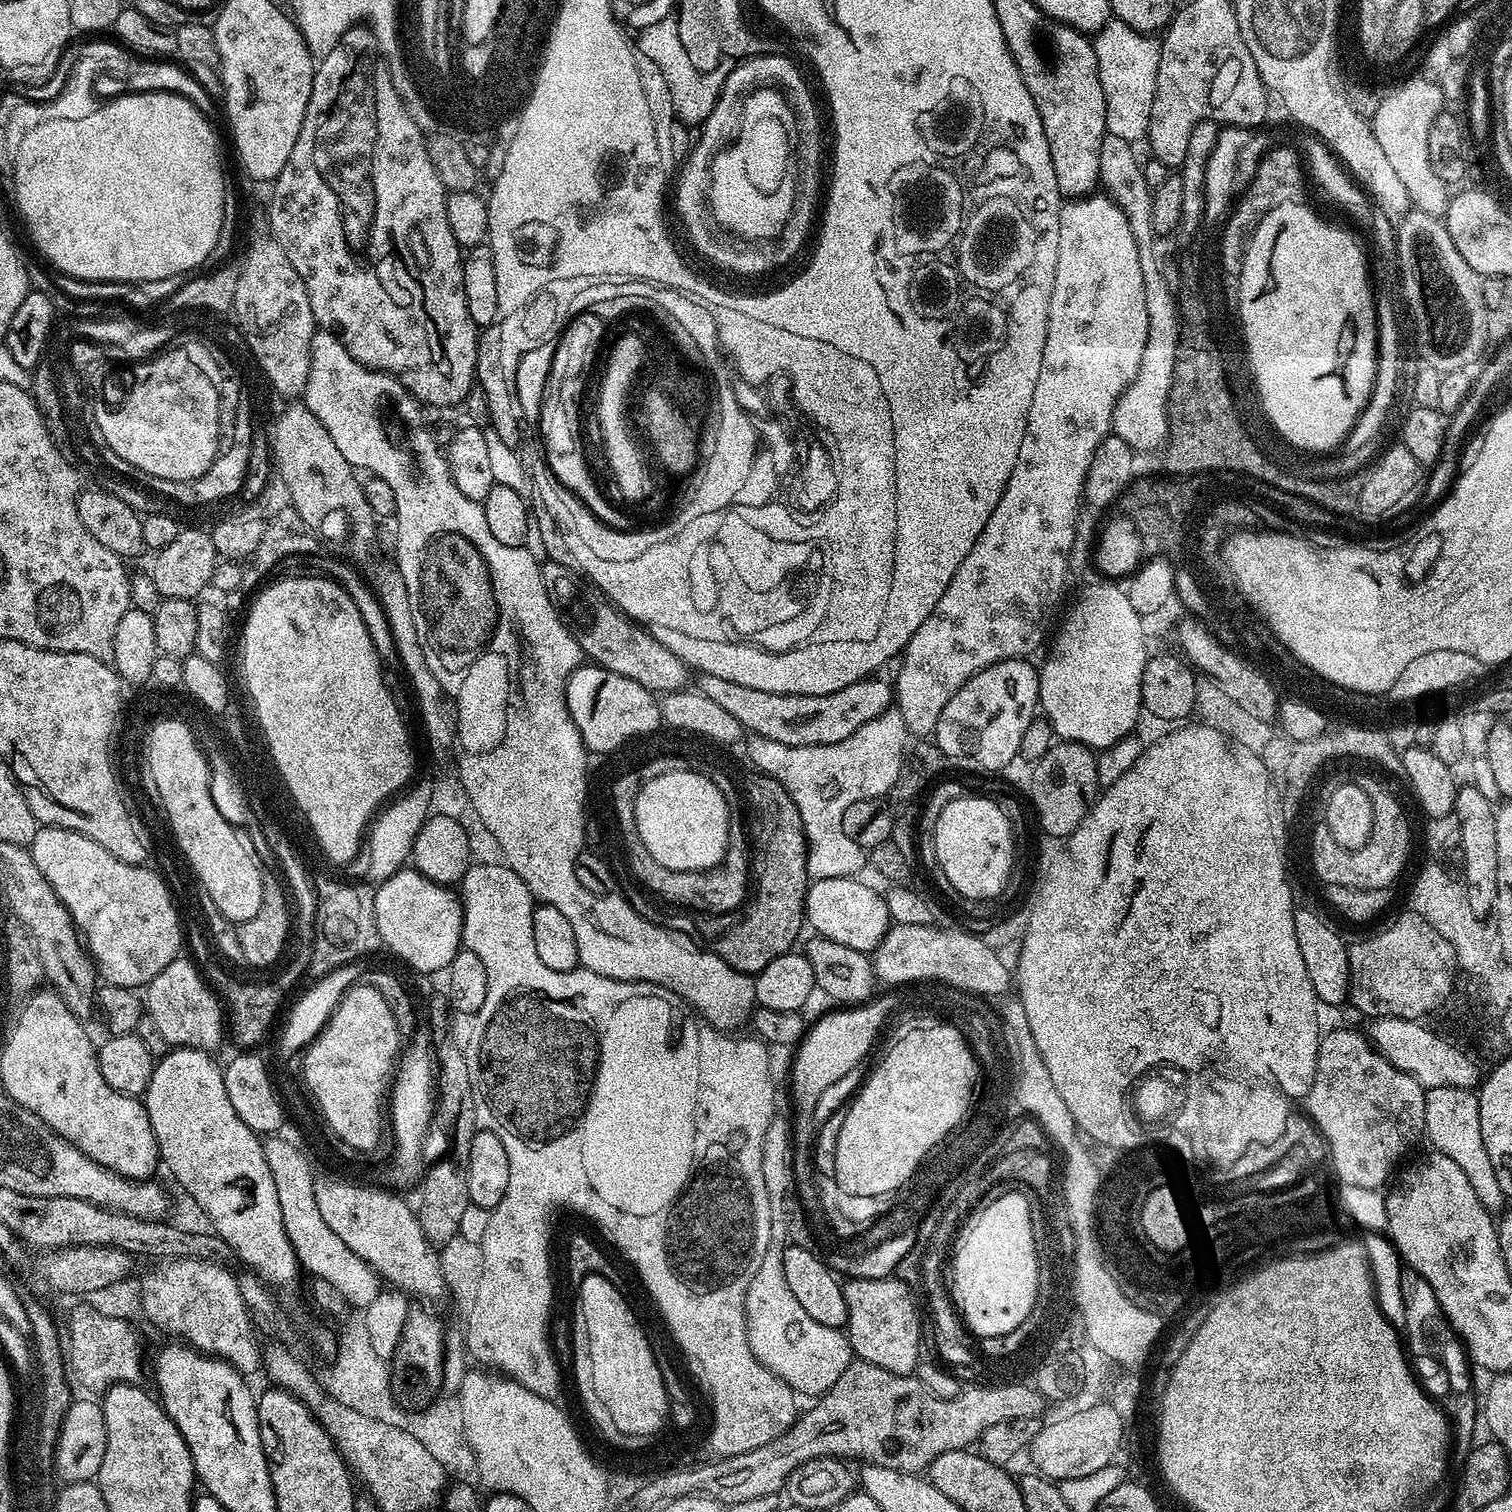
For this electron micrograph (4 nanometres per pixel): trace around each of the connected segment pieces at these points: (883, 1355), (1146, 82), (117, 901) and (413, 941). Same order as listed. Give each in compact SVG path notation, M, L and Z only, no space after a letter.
M897 1278L882 1280L849 1279L844 1284L844 1297L846 1298L846 1310L848 1311L846 1335L853 1353L859 1359L870 1362L882 1370L890 1370L890 1374L898 1374L899 1376L913 1375L922 1360L922 1357L920 1357L922 1323L921 1314L917 1309L917 1303L911 1289Z
M1112 18L1101 32L1095 33L1092 49L1106 100L1106 132L1131 142L1143 141L1150 126L1150 106L1154 106L1160 40L1155 35L1139 32L1126 26L1126 22Z
M41 827L31 842L30 851L34 862L38 862L38 870L42 870L46 882L50 882L54 894L58 894L58 898L67 906L89 957L94 961L99 975L100 972L104 975L104 984L143 989L181 955L182 916L177 902L169 885L164 885L163 878L155 876L148 866L122 862L114 858L110 850L102 850L98 842L69 828Z
M405 866L375 890L370 912L379 913L382 938L387 945L419 968L439 968L449 957L456 957L464 938L464 906L451 887L435 884L415 868Z

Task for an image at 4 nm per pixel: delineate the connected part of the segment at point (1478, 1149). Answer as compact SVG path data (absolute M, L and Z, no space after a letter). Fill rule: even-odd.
M1429 1088L1424 1093L1426 1102L1426 1118L1424 1131L1435 1151L1451 1158L1466 1174L1470 1186L1474 1186L1474 1194L1478 1194L1478 1202L1487 1212L1500 1214L1505 1211L1506 1197L1502 1185L1494 1174L1494 1165L1490 1162L1490 1154L1486 1154L1486 1145L1482 1142L1482 1122L1478 1122L1478 1095L1471 1088Z

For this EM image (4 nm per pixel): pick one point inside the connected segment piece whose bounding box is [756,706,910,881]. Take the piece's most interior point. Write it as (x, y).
(824, 780)

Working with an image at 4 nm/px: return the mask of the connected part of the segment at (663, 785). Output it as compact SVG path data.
M702 776L696 778L666 778L655 780L645 789L644 796L638 798L637 834L653 855L654 861L674 872L704 872L724 862L727 854L728 808L718 786L705 781Z

